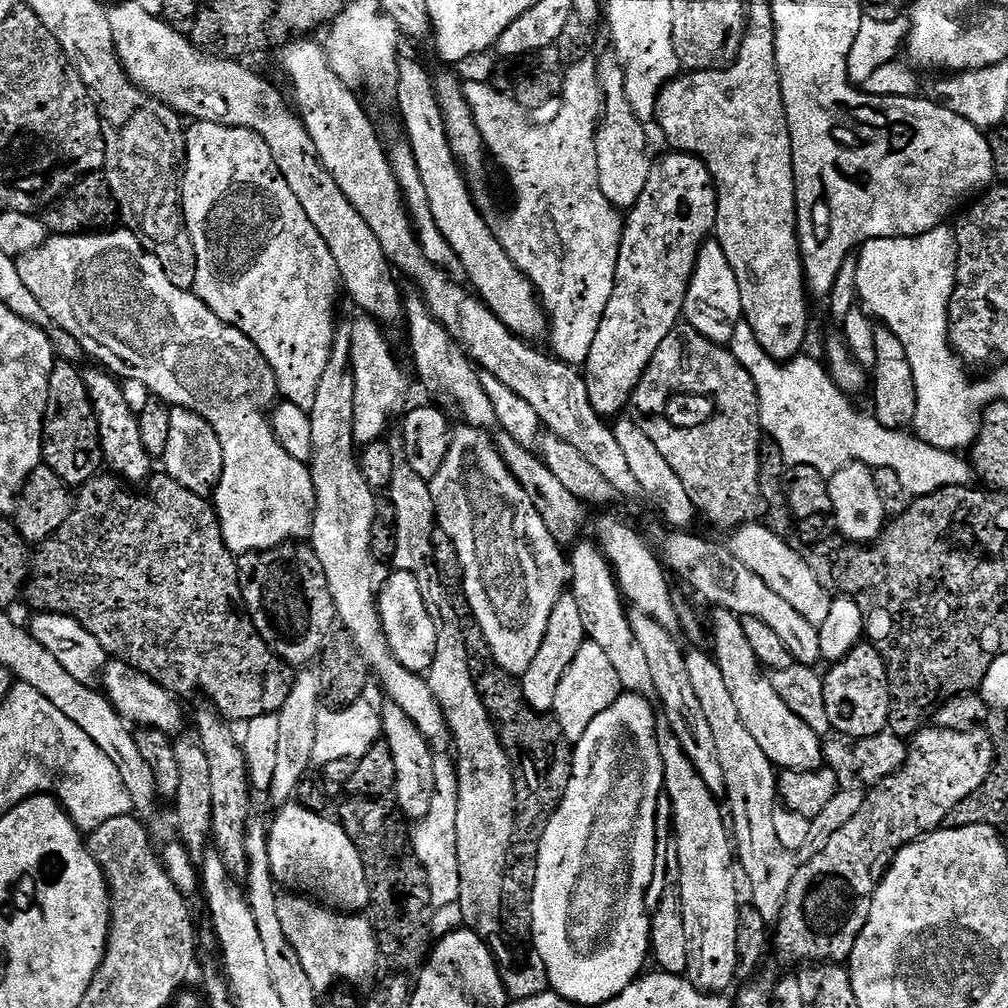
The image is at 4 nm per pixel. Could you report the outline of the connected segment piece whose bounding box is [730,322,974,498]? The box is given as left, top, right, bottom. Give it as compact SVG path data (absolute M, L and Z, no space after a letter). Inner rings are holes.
M746 322L734 330L730 350L754 378L760 403L761 429L782 450L788 466L814 466L824 476L833 476L847 464L867 464L869 468L889 468L898 474L909 497L929 496L950 486L971 485L974 469L963 455L947 452L922 442L911 431L882 426L875 415L859 412L853 401L838 390L827 367L809 354L783 362L775 360L762 348L762 342Z

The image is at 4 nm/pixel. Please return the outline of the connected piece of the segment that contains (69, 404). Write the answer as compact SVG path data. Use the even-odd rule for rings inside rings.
M57 359L53 363L44 415L43 463L69 486L87 484L101 471L104 464L96 411L84 381L84 372L76 367L71 360Z

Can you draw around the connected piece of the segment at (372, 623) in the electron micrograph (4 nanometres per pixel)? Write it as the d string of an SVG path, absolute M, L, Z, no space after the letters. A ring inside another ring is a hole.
M341 323L336 329L336 337L332 343L330 362L326 364L326 371L322 374L322 382L318 382L318 395L314 397L314 406L308 413L312 434L310 471L316 491L316 514L310 533L310 546L316 551L320 568L330 586L330 598L334 598L336 614L343 631L349 632L352 640L356 643L356 648L364 657L364 663L368 665L375 677L377 674L384 682L384 688L388 691L388 698L391 703L400 707L412 719L414 726L418 726L420 733L429 742L444 739L447 741L450 736L448 723L444 721L444 711L438 706L427 679L421 673L406 670L406 666L402 666L402 662L398 662L398 658L394 658L382 626L378 603L378 580L376 584L378 564L372 559L372 547L370 546L378 496L366 482L366 478L362 478L358 459L358 445L354 438L354 370L350 356L351 337L352 324Z

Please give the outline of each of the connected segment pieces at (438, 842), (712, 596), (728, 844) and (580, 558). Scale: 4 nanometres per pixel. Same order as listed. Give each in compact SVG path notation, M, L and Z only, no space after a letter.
M434 755L434 798L430 810L422 819L415 821L411 829L412 849L426 870L428 889L433 909L447 906L460 899L458 882L458 778L451 755Z
M672 530L672 533L665 538L662 556L667 567L688 580L704 599L712 603L712 606L728 608L735 616L741 618L745 616L762 618L762 622L766 622L766 626L770 626L770 630L774 630L774 634L778 634L778 638L786 642L786 650L790 650L795 663L819 665L822 654L819 627L806 622L806 618L802 618L802 614L798 614L798 610L794 610L790 602L774 594L774 590L770 590L770 586L766 586L766 582L762 582L762 578L758 578L758 574L754 574L750 566L743 564L733 554L731 547L724 545L723 548L712 540L691 536L688 532L691 531Z
M657 719L656 737L664 763L664 790L670 798L670 819L678 846L682 918L686 918L688 947L686 978L699 992L724 994L738 980L738 914L742 899L736 893L734 840L721 801L708 789L706 782L702 782L702 774L694 770L694 762L686 758L686 750L682 750L682 742L678 742L667 720Z
M581 539L571 549L573 552L570 552L570 594L578 602L578 614L582 614L584 635L607 654L624 692L632 692L636 696L655 697L656 690L654 678L650 674L650 665L638 643L638 638L634 638L634 630L630 630L629 609L626 607L626 600L621 593L612 565L595 539L583 540Z

